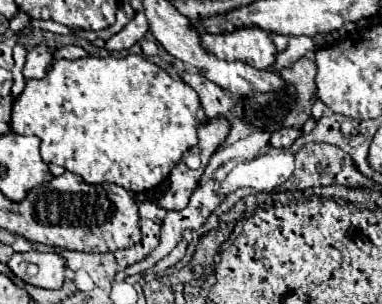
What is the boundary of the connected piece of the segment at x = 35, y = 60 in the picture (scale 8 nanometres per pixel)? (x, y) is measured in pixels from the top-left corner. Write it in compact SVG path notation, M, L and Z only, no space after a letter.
M35 46L29 54L27 54L27 60L25 60L25 66L23 66L23 76L25 80L29 78L43 78L47 74L47 68L53 60L53 52L47 48L47 46Z

